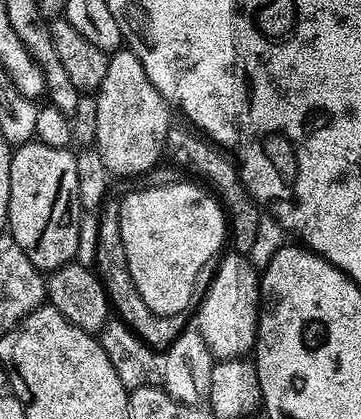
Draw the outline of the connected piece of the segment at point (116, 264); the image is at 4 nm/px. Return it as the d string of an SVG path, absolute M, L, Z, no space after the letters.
M105 228L105 240L97 240L101 244L101 256L95 256L95 260L101 260L99 267L95 269L101 284L109 284L105 296L108 298L112 311L116 319L121 320L146 344L147 347L154 350L164 350L172 346L175 338L183 334L187 327L187 320L184 315L180 316L160 316L147 306L147 302L137 300L139 292L133 292L135 282L131 278L131 270L127 270L127 260L121 260L117 252L121 252L123 240L117 240L117 235L121 231L119 228Z

